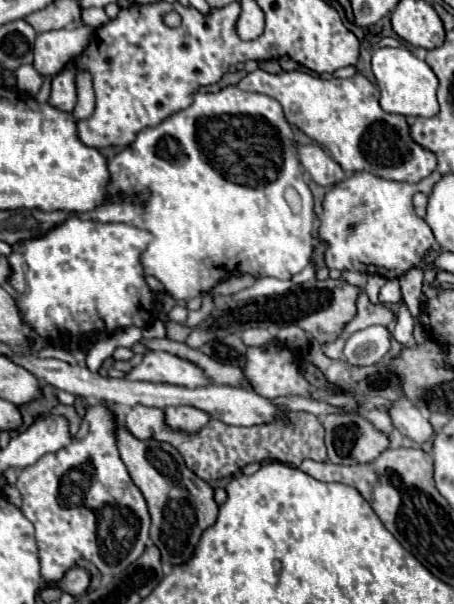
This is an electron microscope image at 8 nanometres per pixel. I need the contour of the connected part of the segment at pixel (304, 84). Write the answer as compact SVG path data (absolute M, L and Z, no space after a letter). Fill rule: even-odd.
M257 69L247 73L237 87L241 91L255 91L277 99L287 123L325 147L345 173L369 171L375 177L417 183L437 167L435 153L413 141L407 117L385 113L379 107L377 85L361 73L351 79L325 81L303 71L267 73Z

